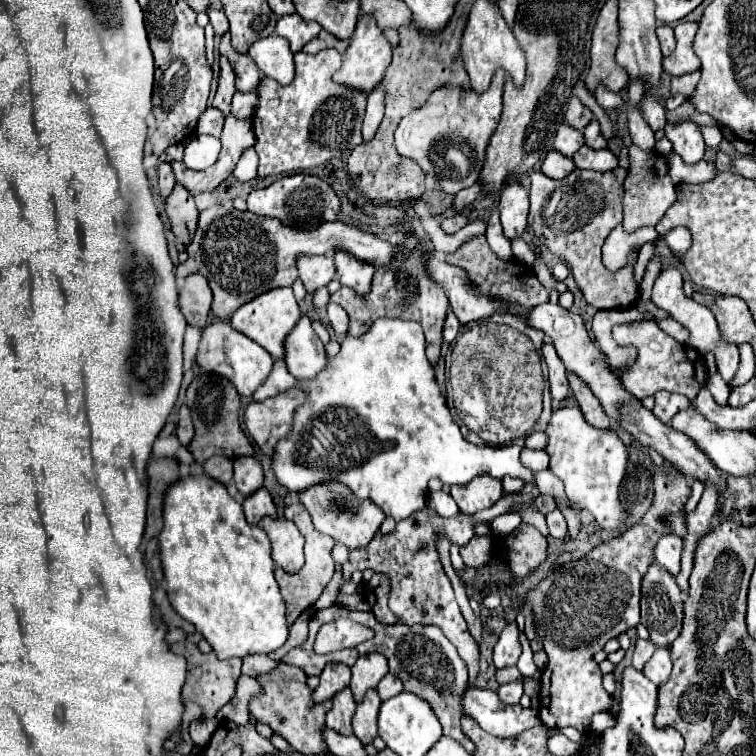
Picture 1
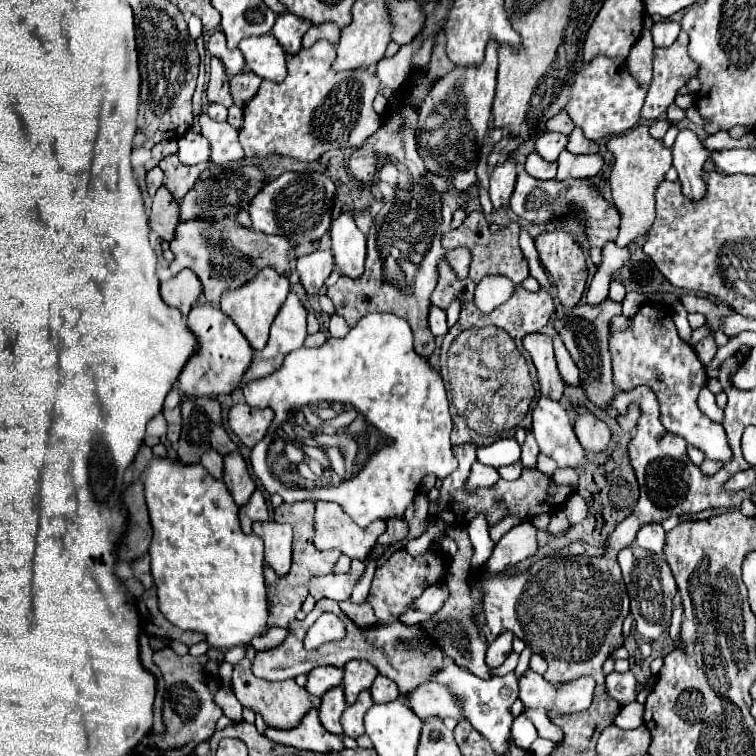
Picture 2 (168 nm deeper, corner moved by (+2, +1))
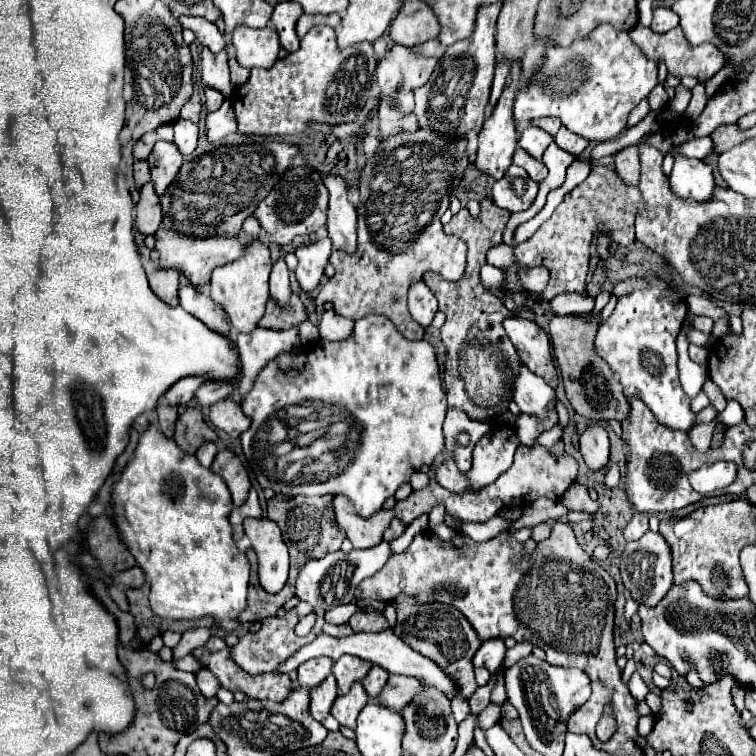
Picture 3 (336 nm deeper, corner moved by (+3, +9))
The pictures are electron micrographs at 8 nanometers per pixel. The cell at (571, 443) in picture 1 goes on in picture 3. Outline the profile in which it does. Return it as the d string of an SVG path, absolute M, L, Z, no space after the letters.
M520 365L518 373L512 377L512 401L520 407L522 413L532 413L538 417L546 415L546 405L556 399L554 389L546 385L544 379L530 373L524 365Z

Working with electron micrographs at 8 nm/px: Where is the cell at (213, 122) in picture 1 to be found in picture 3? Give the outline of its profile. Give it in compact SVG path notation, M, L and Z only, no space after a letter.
M206 87L204 95L206 95L206 107L208 107L208 111L216 111L216 109L220 109L220 105L222 105L222 101L224 101L224 95L222 95L220 91Z

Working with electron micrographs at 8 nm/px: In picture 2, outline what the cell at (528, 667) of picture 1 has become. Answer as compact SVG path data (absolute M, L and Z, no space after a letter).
M445 661L443 669L433 677L433 681L447 685L463 701L465 719L491 741L497 753L503 753L503 749L507 749L507 737L511 735L511 723L513 723L511 705L519 695L519 677L515 675L515 671L503 677L481 679L473 673L467 673L467 669L457 667L453 661Z

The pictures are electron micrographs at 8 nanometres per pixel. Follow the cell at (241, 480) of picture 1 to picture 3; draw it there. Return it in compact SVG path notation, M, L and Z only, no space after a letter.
M222 449L222 451L218 451L218 455L212 463L212 471L226 481L226 485L232 493L232 503L236 507L242 505L250 491L250 479L248 479L244 465L240 463L240 459L232 451Z

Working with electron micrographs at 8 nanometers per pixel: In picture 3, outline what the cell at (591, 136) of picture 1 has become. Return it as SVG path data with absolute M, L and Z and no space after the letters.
M560 127L560 131L556 133L554 141L556 141L556 145L560 149L564 149L564 151L568 151L572 155L580 155L588 145L588 141L584 137L578 137L576 133L570 133L566 127Z

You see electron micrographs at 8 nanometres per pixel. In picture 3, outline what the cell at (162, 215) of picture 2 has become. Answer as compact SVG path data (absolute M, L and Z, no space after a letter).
M146 183L140 189L140 201L136 205L136 229L142 235L154 235L156 229L160 227L160 223L162 223L162 209L158 209L158 195L154 193L154 185Z

